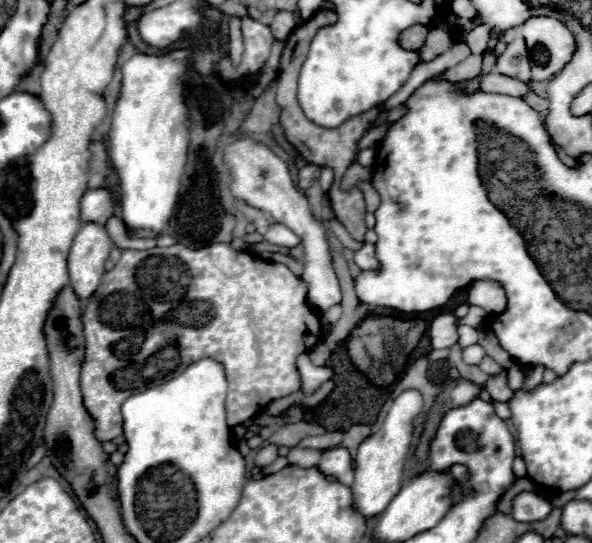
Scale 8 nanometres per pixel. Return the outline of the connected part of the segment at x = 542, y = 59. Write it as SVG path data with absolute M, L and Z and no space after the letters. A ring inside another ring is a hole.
M548 16L530 18L520 34L526 38L526 46L532 62L532 80L554 78L564 64L572 58L576 42L564 22Z

